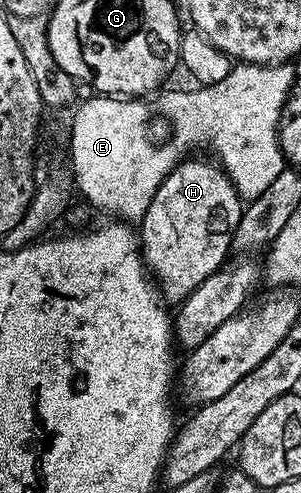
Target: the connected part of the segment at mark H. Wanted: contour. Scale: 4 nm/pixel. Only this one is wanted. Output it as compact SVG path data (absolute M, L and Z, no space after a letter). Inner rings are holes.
M190 156L175 166L174 171L160 184L156 196L148 204L148 212L140 220L140 253L153 281L167 303L181 304L197 286L204 284L231 257L234 233L244 209L232 180L217 161L205 162L205 157Z

